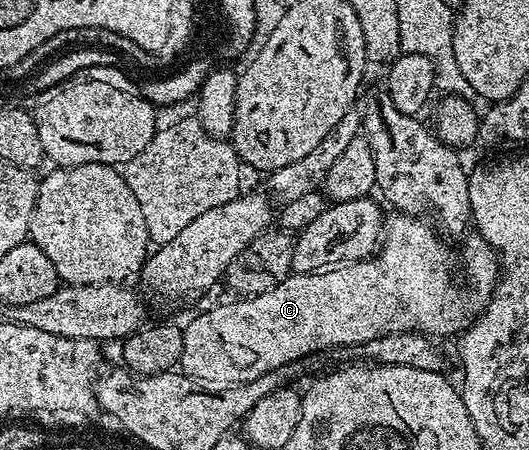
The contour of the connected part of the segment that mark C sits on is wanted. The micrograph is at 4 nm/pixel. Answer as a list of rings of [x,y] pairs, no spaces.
[[[390,214],[381,245],[372,259],[343,263],[324,271],[313,271],[309,275],[291,274],[283,285],[275,285],[275,289],[267,289],[267,293],[233,301],[237,303],[221,303],[195,316],[183,327],[185,336],[180,370],[208,383],[246,383],[255,381],[255,377],[263,373],[279,369],[279,365],[287,365],[308,355],[316,356],[317,351],[325,351],[328,347],[356,347],[358,343],[384,335],[397,335],[400,331],[424,333],[430,337],[460,336],[472,327],[473,320],[489,304],[499,278],[497,253],[486,239],[476,233],[470,234],[461,247],[461,271],[465,274],[465,280],[457,283],[457,259],[452,249],[425,221],[415,215]]]

